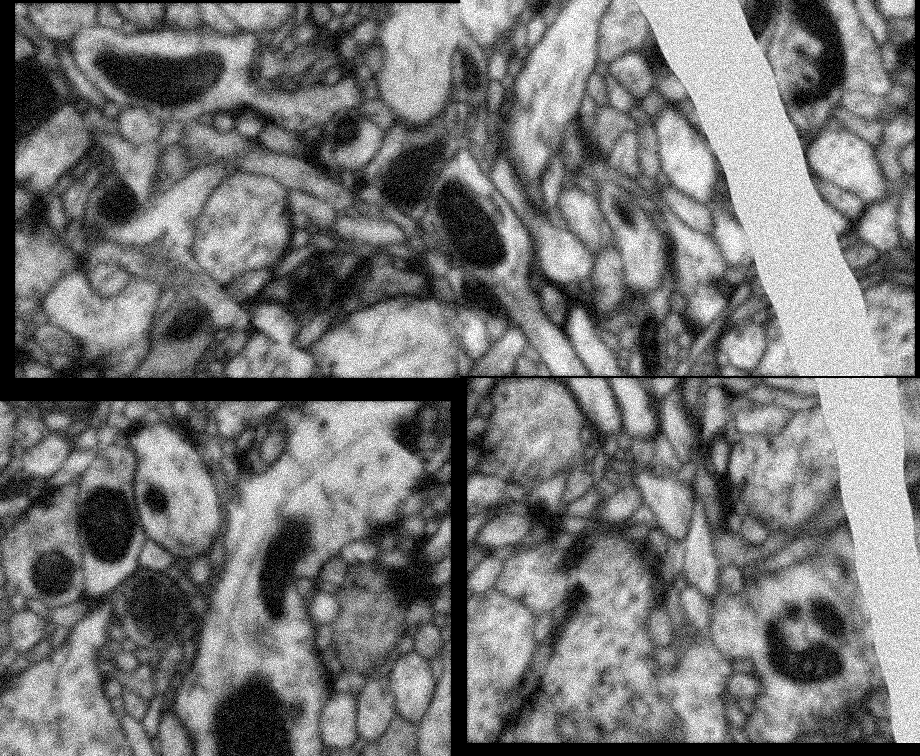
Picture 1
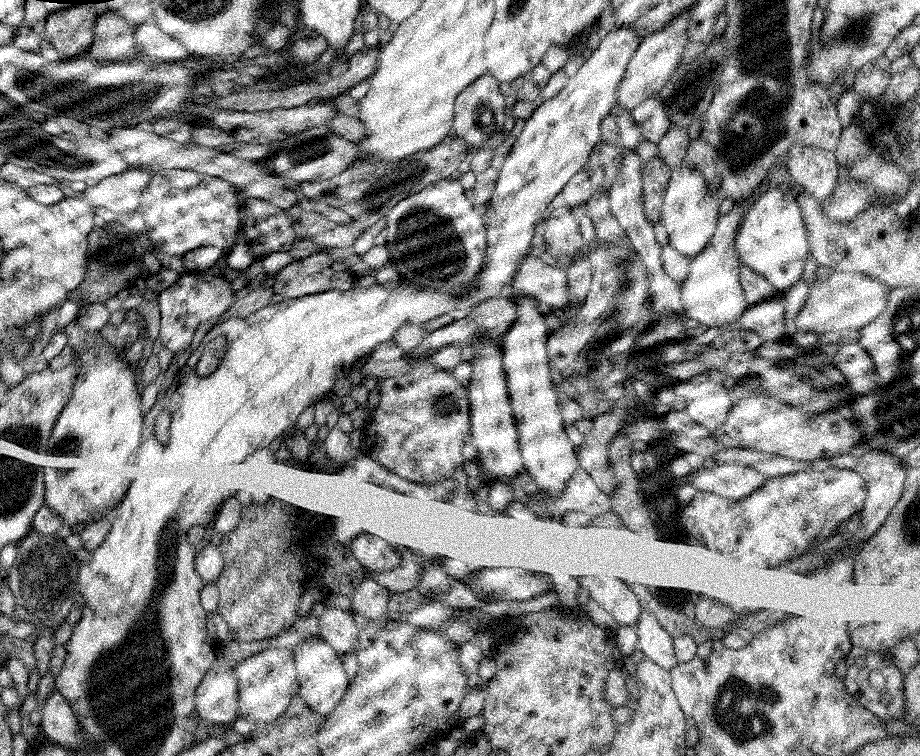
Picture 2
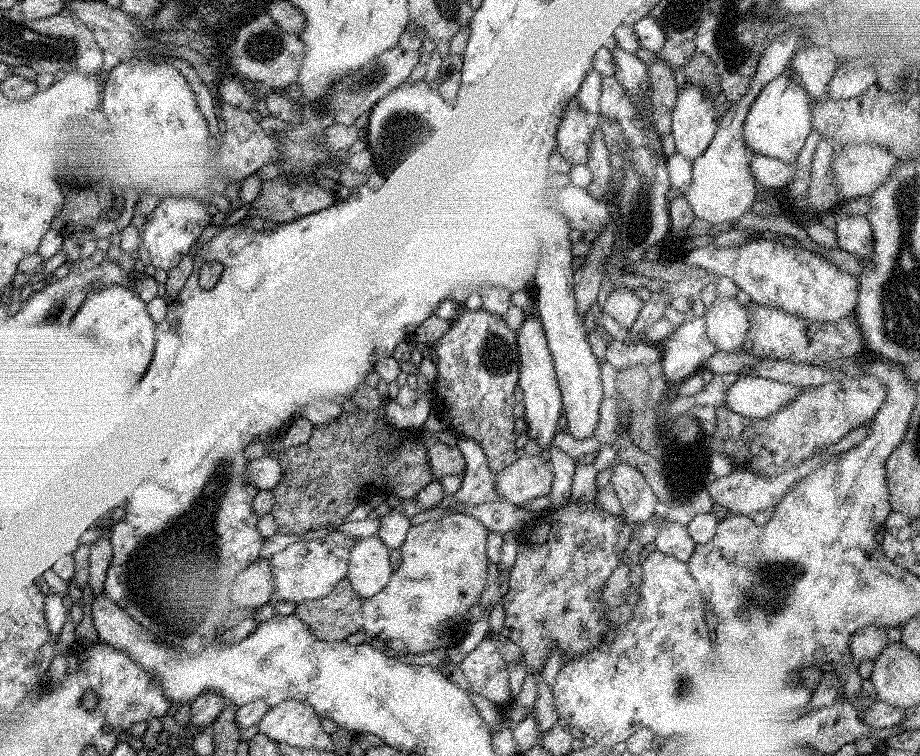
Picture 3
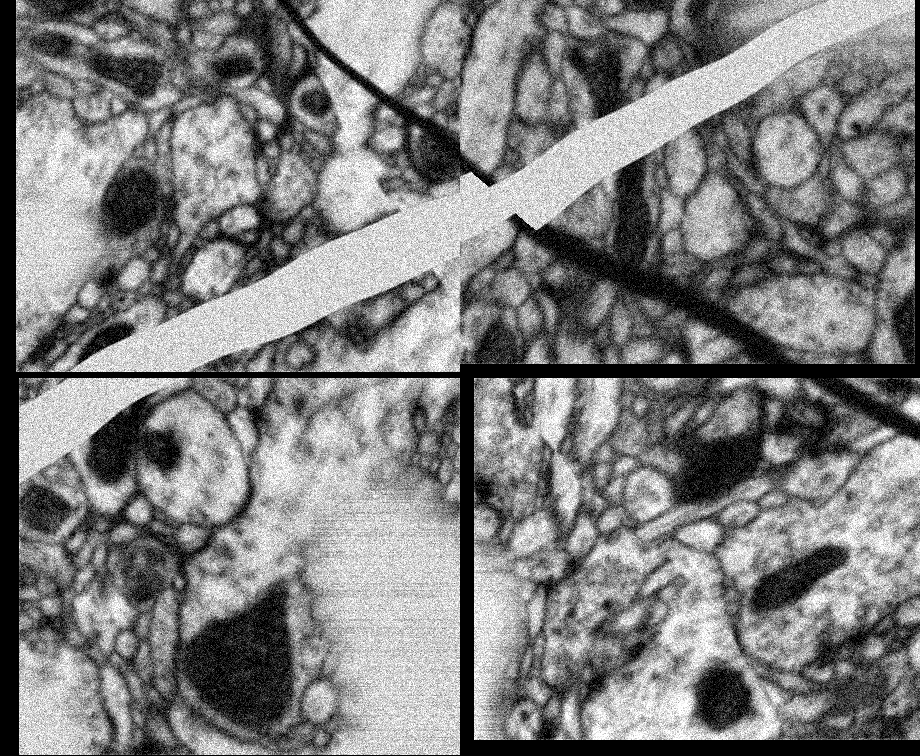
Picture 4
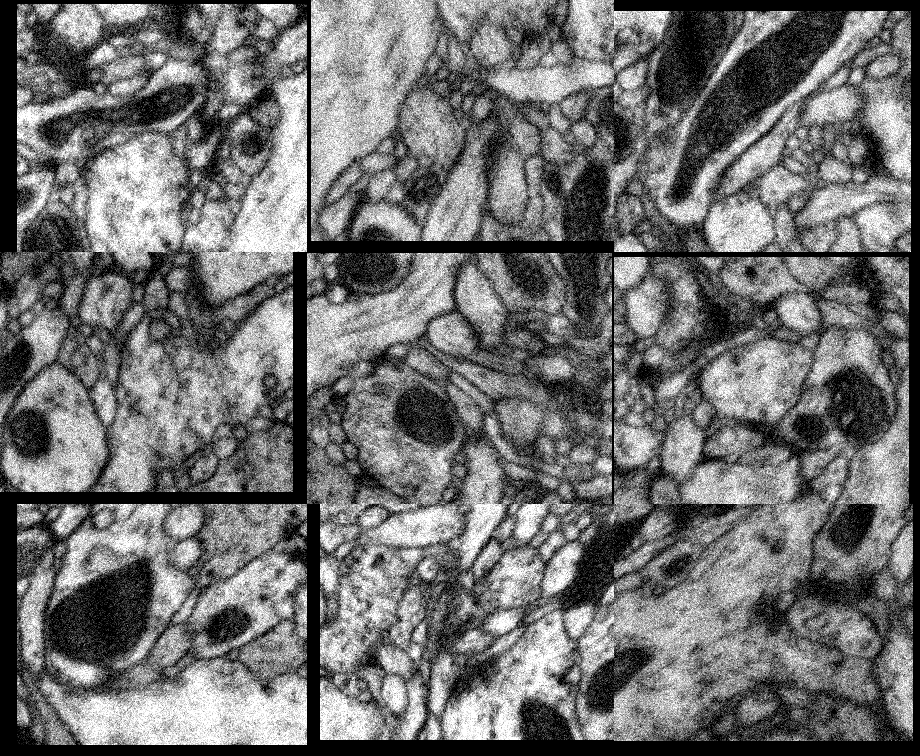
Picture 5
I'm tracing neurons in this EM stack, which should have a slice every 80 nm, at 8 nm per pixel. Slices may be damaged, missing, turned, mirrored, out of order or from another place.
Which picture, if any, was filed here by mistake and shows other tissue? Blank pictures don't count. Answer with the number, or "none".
none

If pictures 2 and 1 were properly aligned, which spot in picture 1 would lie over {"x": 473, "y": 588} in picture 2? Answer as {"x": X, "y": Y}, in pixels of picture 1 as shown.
{"x": 564, "y": 521}

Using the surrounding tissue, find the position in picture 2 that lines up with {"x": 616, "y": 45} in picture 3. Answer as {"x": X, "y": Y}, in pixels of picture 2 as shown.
{"x": 609, "y": 133}

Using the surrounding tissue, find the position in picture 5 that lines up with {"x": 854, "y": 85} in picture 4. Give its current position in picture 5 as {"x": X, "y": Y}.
{"x": 803, "y": 163}

